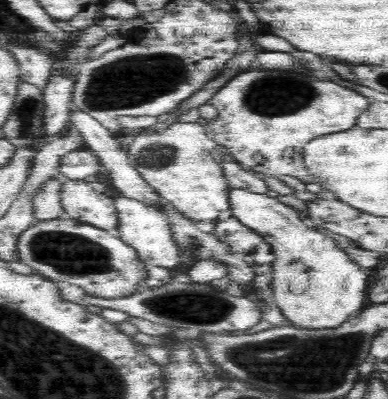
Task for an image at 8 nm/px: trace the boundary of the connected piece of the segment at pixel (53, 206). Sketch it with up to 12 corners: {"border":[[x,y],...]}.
{"border":[[68,179],[45,181],[32,196],[39,220],[65,219],[60,198]]}

